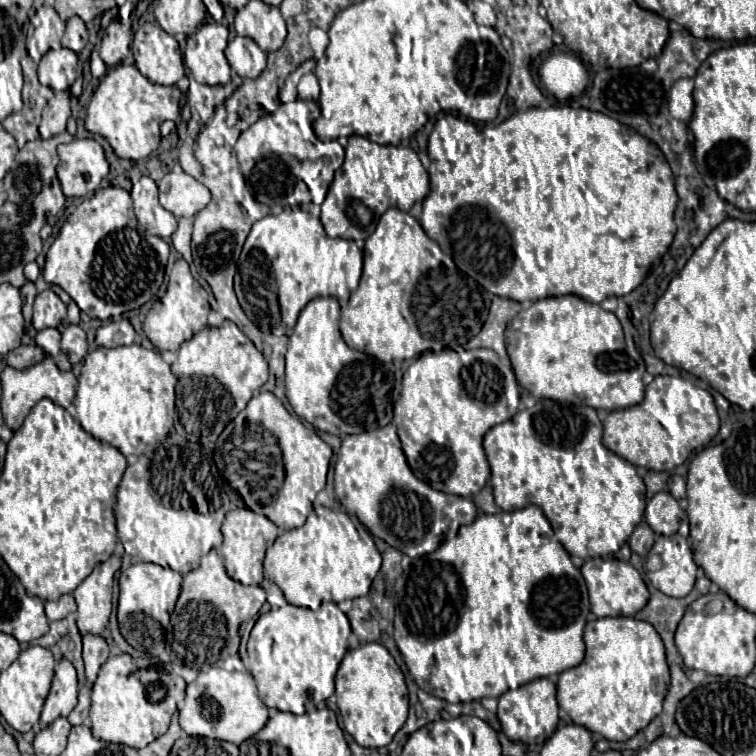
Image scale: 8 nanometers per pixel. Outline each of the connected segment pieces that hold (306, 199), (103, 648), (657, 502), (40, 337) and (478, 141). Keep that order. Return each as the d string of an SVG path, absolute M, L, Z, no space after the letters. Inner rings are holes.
M298 180L292 193L287 196L290 206L303 205L312 202L312 194L303 180Z
M84 634L84 664L86 664L86 682L92 684L96 680L96 674L100 666L108 658L108 642L102 636L96 634Z
M658 492L646 506L646 522L656 534L676 534L680 522L686 518L686 512L680 508L678 500L670 492Z
M46 328L36 334L36 346L40 346L48 356L60 352L60 332L56 328Z
M555 105L549 108L530 108L530 110L524 110L524 112L516 112L514 116L510 116L508 120L504 120L502 124L497 126L491 126L491 124L485 124L483 126L476 125L473 121L446 114L436 121L432 134L430 134L430 140L428 140L428 156L432 160L430 164L430 194L424 198L424 210L422 210L422 218L420 218L420 224L424 228L424 232L440 244L440 248L444 252L448 252L456 266L468 274L470 278L474 278L478 284L482 284L488 292L496 294L496 296L502 296L502 298L510 298L510 300L516 300L516 302L534 302L534 300L540 300L540 298L548 298L550 296L562 296L566 294L575 294L580 298L587 300L588 302L600 304L602 300L610 298L610 296L624 296L624 294L630 294L634 288L638 288L642 284L642 280L648 276L648 272L652 270L652 264L654 268L660 264L662 256L666 254L668 246L672 244L674 240L674 234L676 234L676 224L674 224L674 210L676 210L676 204L678 204L678 196L676 196L676 190L674 190L674 176L672 176L672 170L668 166L666 160L662 160L662 152L660 148L646 140L642 134L634 132L634 128L626 128L624 124L620 124L618 120L602 114L602 112L592 112L592 110L586 110L586 108L572 108L569 105Z

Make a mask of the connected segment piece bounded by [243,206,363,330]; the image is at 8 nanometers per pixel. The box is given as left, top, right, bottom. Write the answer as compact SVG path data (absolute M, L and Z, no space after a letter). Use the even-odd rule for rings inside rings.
M289 206L284 208L280 214L268 214L262 220L258 220L248 234L243 246L244 250L260 248L268 256L274 278L278 284L278 298L280 298L280 311L282 324L290 330L294 328L300 310L316 296L333 296L341 300L349 298L351 292L358 287L363 270L363 250L354 241L344 238L330 238L326 236L322 224L318 218L302 209L292 209Z

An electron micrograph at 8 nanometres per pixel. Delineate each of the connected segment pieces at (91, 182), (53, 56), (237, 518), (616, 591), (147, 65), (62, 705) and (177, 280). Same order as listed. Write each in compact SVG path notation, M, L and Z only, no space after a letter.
M76 138L70 144L62 144L58 146L58 156L60 156L60 164L56 172L58 172L58 180L64 196L80 198L80 196L92 194L100 186L102 178L108 174L108 162L106 162L104 150L94 138L84 138L84 140Z
M68 48L48 50L38 64L38 78L54 92L66 90L82 74L82 62L76 52Z
M236 508L226 514L226 520L222 524L222 534L224 534L224 544L222 544L222 558L226 562L226 572L232 580L242 582L244 586L250 584L262 584L264 580L264 552L268 548L268 542L272 544L278 536L278 526L270 522L266 516L256 514L248 508Z
M612 556L610 558L590 558L584 562L584 566L580 570L582 570L582 576L584 576L586 586L588 586L592 612L598 618L634 616L646 606L646 602L650 598L650 592L644 584L640 572L630 562L622 562L622 560L612 558Z
M156 22L138 28L132 42L132 54L136 58L136 68L150 82L170 86L184 76L184 62L178 42Z
M60 658L56 664L56 674L52 680L50 694L44 702L40 726L46 726L54 722L58 716L68 716L78 698L78 678L76 678L76 668L72 666L70 660Z
M178 258L170 274L166 296L154 302L152 310L146 314L144 332L148 334L150 342L158 348L158 351L176 352L182 342L190 340L194 334L198 334L202 328L208 326L208 314L210 314L210 302L206 290L194 280L188 262L184 258Z

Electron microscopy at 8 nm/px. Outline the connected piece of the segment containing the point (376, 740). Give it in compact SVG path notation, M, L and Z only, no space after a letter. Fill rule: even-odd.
M366 642L346 652L336 676L336 698L346 732L366 748L390 744L408 718L408 688L404 674L390 652L378 642Z

